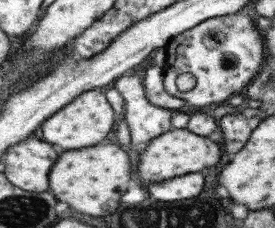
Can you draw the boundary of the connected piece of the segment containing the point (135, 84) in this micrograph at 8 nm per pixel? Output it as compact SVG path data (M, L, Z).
M126 72L115 80L114 87L124 99L123 119L129 130L129 147L141 146L170 130L170 110L149 102L138 75Z

